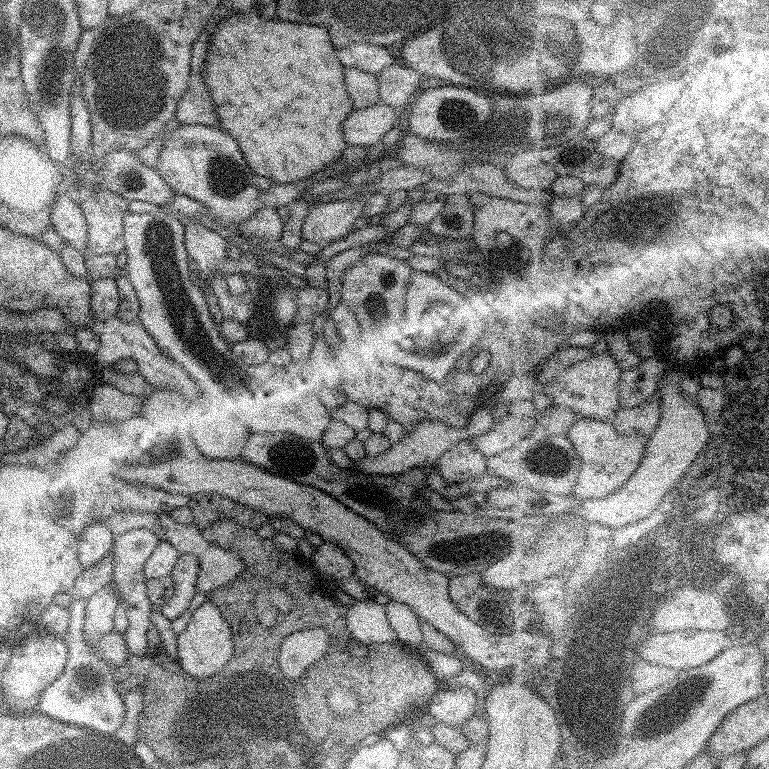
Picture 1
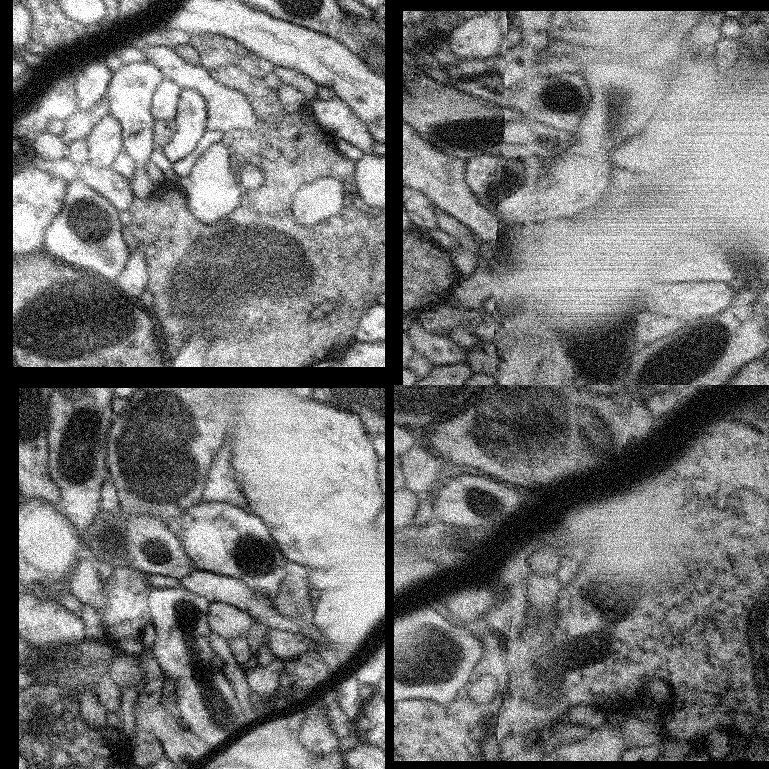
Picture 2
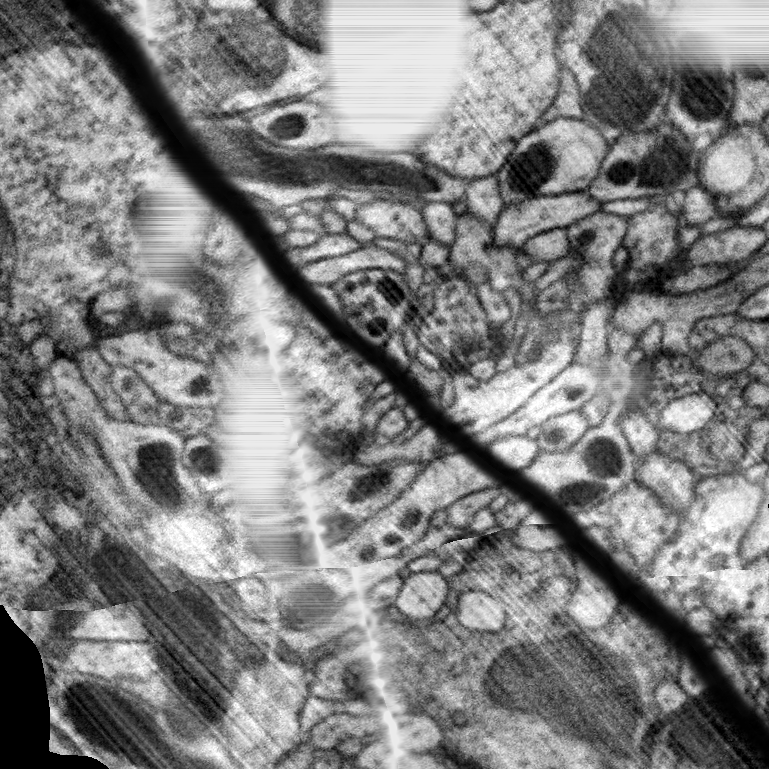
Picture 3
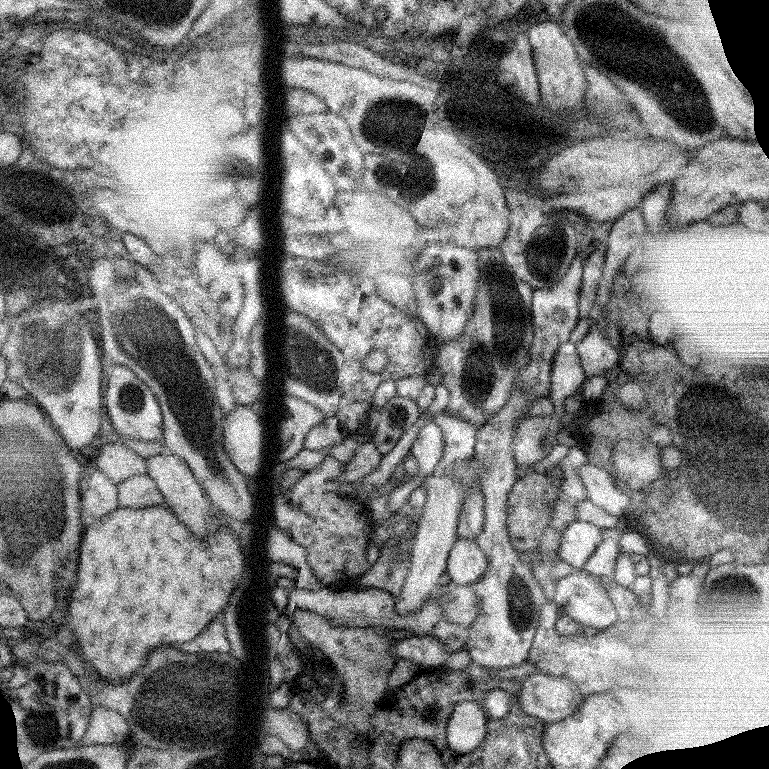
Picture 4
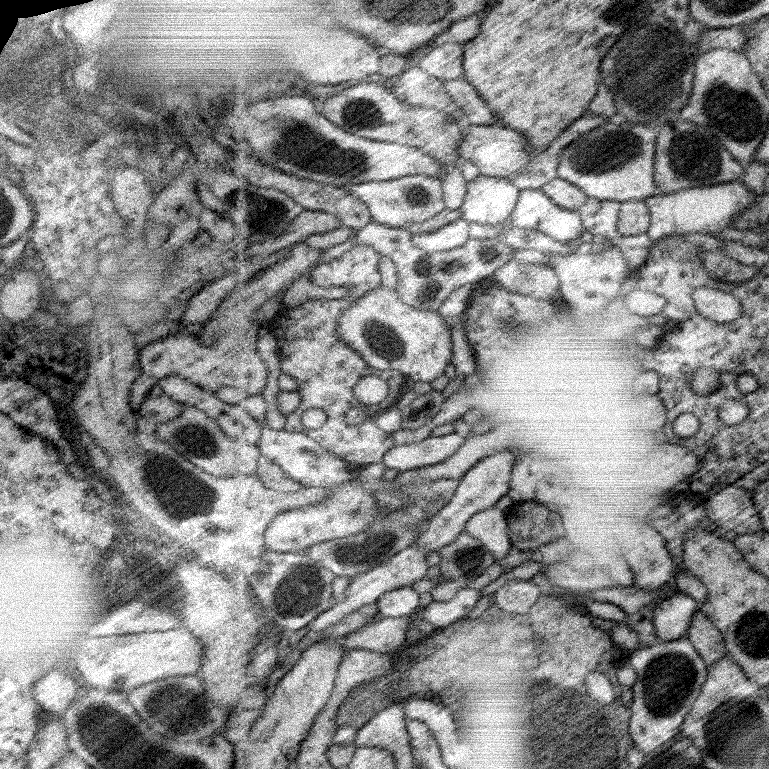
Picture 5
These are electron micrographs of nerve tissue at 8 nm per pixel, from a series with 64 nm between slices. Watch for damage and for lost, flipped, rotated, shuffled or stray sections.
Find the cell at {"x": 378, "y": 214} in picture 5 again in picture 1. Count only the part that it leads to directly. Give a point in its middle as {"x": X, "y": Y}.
{"x": 325, "y": 223}

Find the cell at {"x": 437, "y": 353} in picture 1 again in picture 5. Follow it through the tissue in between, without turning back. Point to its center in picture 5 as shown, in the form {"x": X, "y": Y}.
{"x": 390, "y": 335}

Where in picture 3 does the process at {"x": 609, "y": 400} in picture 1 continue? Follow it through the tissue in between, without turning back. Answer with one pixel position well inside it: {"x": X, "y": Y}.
{"x": 181, "y": 381}

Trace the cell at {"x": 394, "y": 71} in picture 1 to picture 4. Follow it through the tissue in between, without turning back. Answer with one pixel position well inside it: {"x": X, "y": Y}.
{"x": 121, "y": 466}

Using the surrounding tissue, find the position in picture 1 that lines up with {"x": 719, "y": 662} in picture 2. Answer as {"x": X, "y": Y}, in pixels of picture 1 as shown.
{"x": 718, "y": 279}

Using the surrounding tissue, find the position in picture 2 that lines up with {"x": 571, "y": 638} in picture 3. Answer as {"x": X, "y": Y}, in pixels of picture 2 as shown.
{"x": 232, "y": 226}

